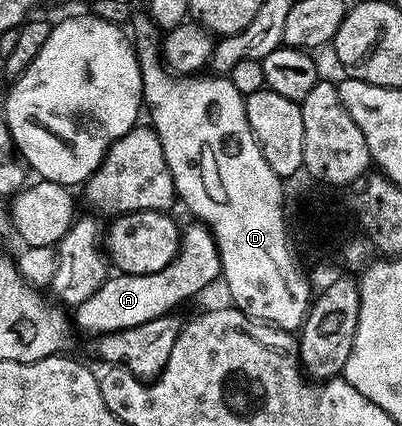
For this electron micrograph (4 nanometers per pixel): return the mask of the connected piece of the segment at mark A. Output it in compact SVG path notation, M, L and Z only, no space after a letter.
M191 222L188 228L182 229L179 253L175 255L173 262L169 262L169 266L165 266L165 270L140 276L112 275L92 296L85 298L85 302L74 309L74 327L78 331L80 328L81 331L88 332L91 338L98 338L110 332L141 326L141 322L153 322L153 318L174 313L178 304L195 298L199 290L220 276L219 251L211 237L211 231L204 224Z

